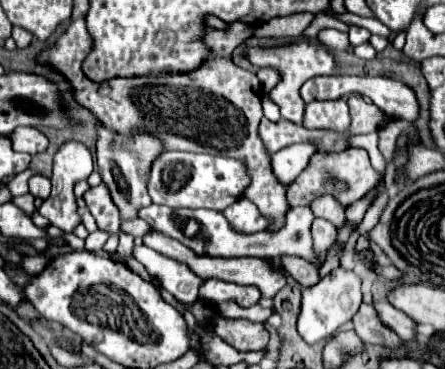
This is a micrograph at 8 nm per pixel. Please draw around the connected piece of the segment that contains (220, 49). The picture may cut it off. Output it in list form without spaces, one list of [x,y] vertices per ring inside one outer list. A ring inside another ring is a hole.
[[[79,18],[79,20],[71,20],[69,28],[57,38],[57,42],[51,48],[45,48],[37,56],[37,62],[51,66],[65,80],[69,80],[71,90],[75,94],[75,100],[81,106],[89,108],[97,116],[97,120],[101,120],[107,128],[115,130],[117,134],[129,136],[133,130],[141,128],[141,130],[147,130],[147,132],[153,132],[155,136],[159,136],[167,150],[209,152],[209,154],[231,156],[231,158],[243,160],[247,164],[247,168],[249,168],[249,174],[251,174],[251,186],[245,190],[245,198],[255,202],[259,212],[271,220],[269,228],[277,228],[277,226],[285,224],[287,198],[285,198],[285,184],[281,184],[277,180],[277,176],[273,174],[271,156],[265,150],[265,144],[261,144],[261,138],[259,138],[259,132],[257,132],[259,122],[263,118],[263,108],[261,108],[263,90],[261,90],[261,82],[259,82],[259,78],[253,72],[247,72],[247,70],[235,66],[232,60],[234,49],[243,44],[251,36],[251,32],[253,32],[253,28],[245,26],[241,22],[229,24],[229,30],[225,30],[225,32],[209,28],[205,42],[209,44],[213,54],[211,54],[211,58],[201,68],[197,68],[197,70],[193,70],[189,74],[175,74],[175,76],[161,76],[161,78],[113,78],[113,80],[103,82],[103,84],[97,86],[97,82],[91,82],[81,72],[81,60],[85,60],[85,56],[91,52],[93,40],[87,34],[85,20]]]

